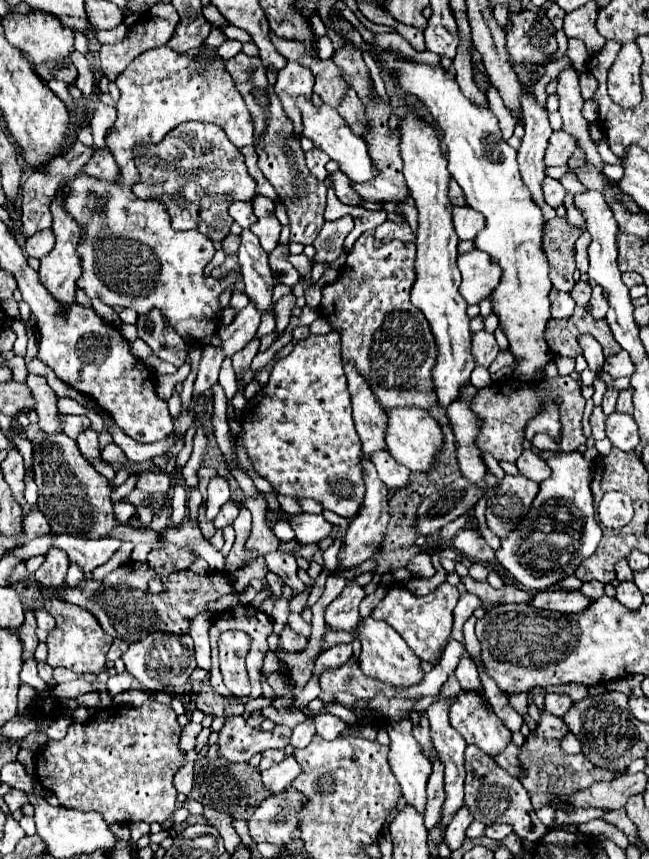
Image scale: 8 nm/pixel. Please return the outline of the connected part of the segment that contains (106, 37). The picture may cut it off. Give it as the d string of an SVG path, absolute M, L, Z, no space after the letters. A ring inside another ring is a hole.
M126 24L114 28L114 30L94 30L94 38L100 42L100 44L112 44L112 42L120 42L120 38L128 36L130 28Z

